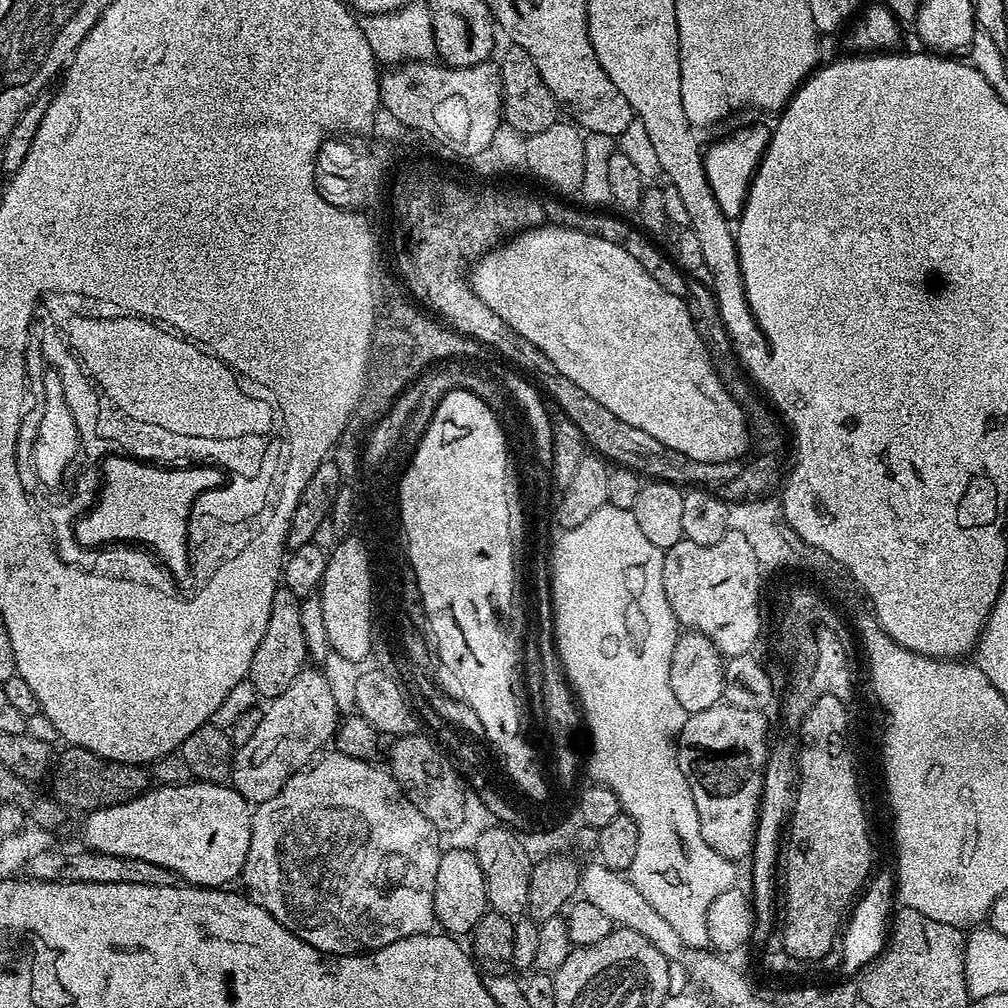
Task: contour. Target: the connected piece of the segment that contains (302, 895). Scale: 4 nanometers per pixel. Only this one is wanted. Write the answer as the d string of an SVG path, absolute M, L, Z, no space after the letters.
M341 754L333 755L321 755L311 766L305 766L293 774L284 783L282 790L278 790L278 794L274 794L274 798L255 805L252 813L252 829L250 830L250 850L246 854L242 873L245 888L243 891L248 899L253 900L258 906L262 906L262 910L266 910L271 916L278 918L278 922L282 922L282 926L286 926L286 930L290 930L298 938L302 938L302 942L323 952L329 952L331 956L354 956L366 952L376 952L382 946L390 946L390 942L431 933L437 927L434 914L434 878L438 874L438 862L442 851L441 837L434 825L426 818L426 814L422 814L422 810L418 810L418 806L414 806L408 801L407 796L392 777L391 771L385 770L383 767L381 767L382 769L375 768L377 765L367 760L359 760Z

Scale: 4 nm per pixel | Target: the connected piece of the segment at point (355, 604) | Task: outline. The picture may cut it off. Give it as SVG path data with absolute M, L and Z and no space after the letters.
M359 535L343 537L328 552L326 574L318 589L329 647L348 659L364 656L364 652L368 652L368 576L373 570L371 558L367 544Z

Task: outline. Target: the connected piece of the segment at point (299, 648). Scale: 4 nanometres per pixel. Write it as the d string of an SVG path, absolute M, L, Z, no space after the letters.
M283 586L277 588L274 602L270 606L270 622L266 622L266 634L262 634L262 642L258 642L258 650L254 650L254 658L250 662L247 674L248 683L254 686L257 697L271 698L282 694L299 672L304 671L308 652L305 635L301 627L301 597Z

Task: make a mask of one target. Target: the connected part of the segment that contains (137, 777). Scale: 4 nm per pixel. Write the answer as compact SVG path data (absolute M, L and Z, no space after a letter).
M68 746L65 749L64 761L61 764L59 761L51 777L51 780L53 779L51 795L56 803L65 809L77 808L80 814L87 814L141 796L150 787L149 773L139 765L107 760L85 748Z

